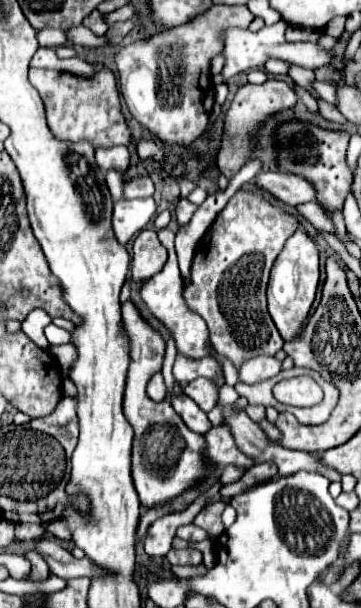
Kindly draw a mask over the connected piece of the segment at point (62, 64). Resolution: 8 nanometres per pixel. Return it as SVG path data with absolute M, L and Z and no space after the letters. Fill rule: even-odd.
M39 47L31 59L31 67L33 69L57 69L57 71L71 73L71 59L59 59L53 49Z

